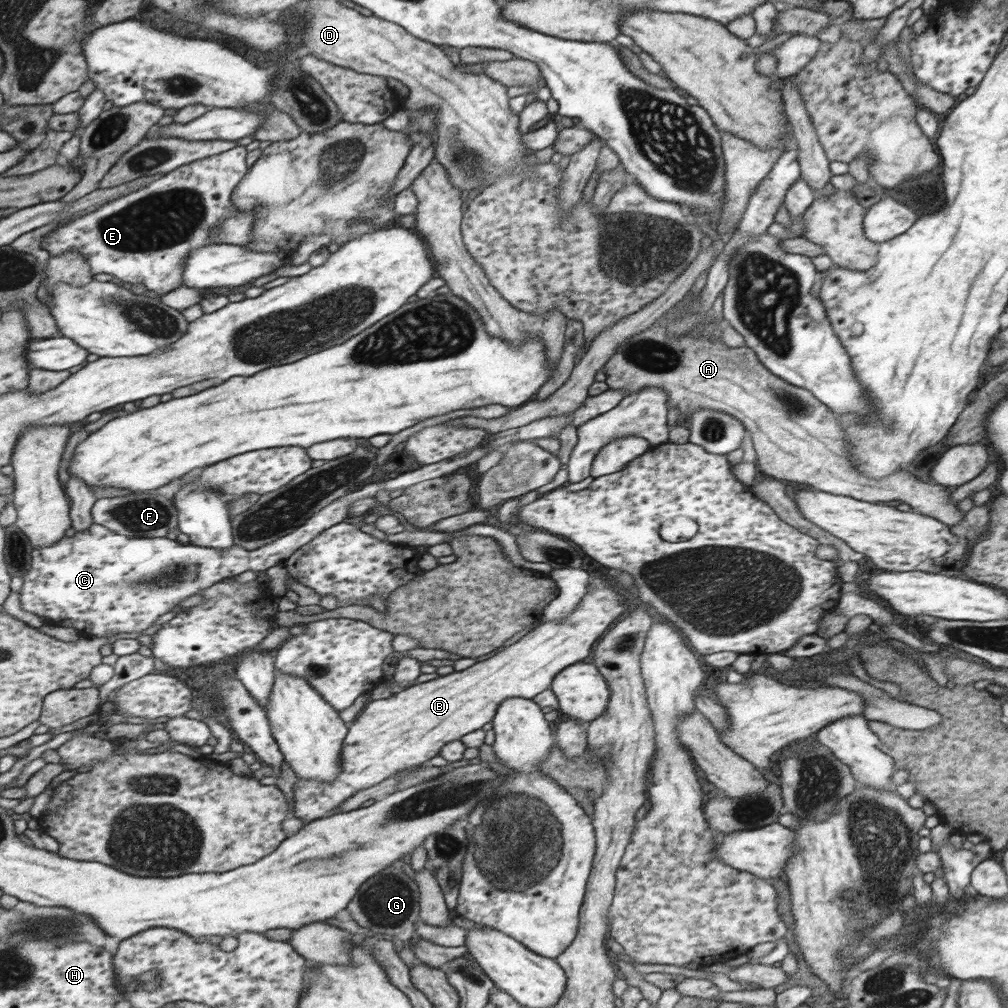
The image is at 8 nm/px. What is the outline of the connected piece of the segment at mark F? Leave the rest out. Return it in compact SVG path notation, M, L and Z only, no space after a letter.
M134 493L120 498L99 498L92 507L92 520L127 538L159 538L178 530L178 509L172 500L150 493Z

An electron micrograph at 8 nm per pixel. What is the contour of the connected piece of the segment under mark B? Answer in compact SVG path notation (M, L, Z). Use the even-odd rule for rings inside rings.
M595 570L594 580L588 583L588 591L570 615L562 619L554 619L554 621L541 621L538 626L510 647L504 647L494 656L477 662L463 671L455 671L430 682L406 687L388 698L373 700L365 704L360 715L358 714L358 717L351 722L352 725L348 728L343 740L340 774L332 782L316 782L298 778L293 787L294 812L292 815L300 818L303 824L308 824L317 818L328 817L334 814L334 809L340 808L340 805L344 804L344 801L352 797L356 791L374 786L402 769L428 763L433 756L440 754L440 749L444 745L460 740L464 734L480 730L484 724L492 722L500 702L506 698L532 699L543 690L551 688L556 674L567 666L586 660L594 642L626 612L626 606L622 603L624 599L625 596L621 596L615 590L609 578Z

